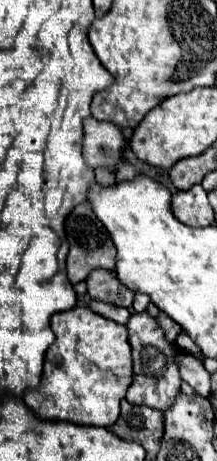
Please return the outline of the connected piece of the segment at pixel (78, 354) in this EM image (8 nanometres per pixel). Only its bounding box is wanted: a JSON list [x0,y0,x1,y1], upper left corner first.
[23,307,131,427]

